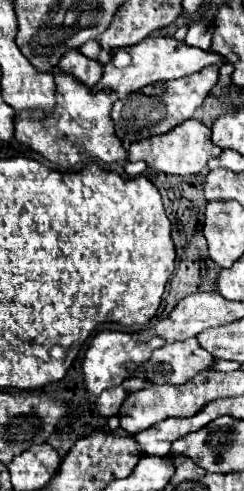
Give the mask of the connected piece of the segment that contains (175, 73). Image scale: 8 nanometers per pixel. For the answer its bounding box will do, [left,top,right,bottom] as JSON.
[96,36,222,98]

